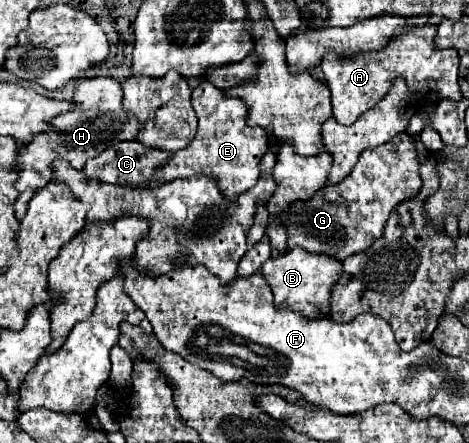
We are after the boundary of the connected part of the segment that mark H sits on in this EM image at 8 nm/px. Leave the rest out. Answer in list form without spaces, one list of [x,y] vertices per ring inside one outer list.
[[[92,77],[76,85],[74,97],[78,107],[66,115],[56,117],[56,129],[60,133],[40,133],[32,143],[24,145],[18,155],[18,181],[16,189],[40,189],[50,183],[50,165],[56,157],[64,157],[74,169],[82,169],[88,157],[102,153],[108,145],[120,141],[132,141],[138,133],[138,121],[122,109],[122,87],[112,77]]]

